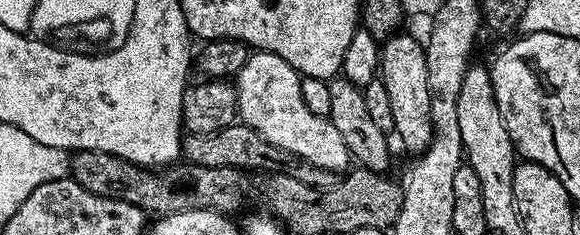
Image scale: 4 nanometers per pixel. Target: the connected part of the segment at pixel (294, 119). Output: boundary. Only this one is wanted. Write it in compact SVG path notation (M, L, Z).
M265 52L251 53L250 59L244 68L240 68L237 78L232 82L241 125L264 136L268 144L284 152L292 152L316 168L335 172L349 171L352 159L348 144L344 144L340 132L332 128L329 118L315 116L305 107L304 98L300 96L302 80L302 75L295 72L286 58Z

